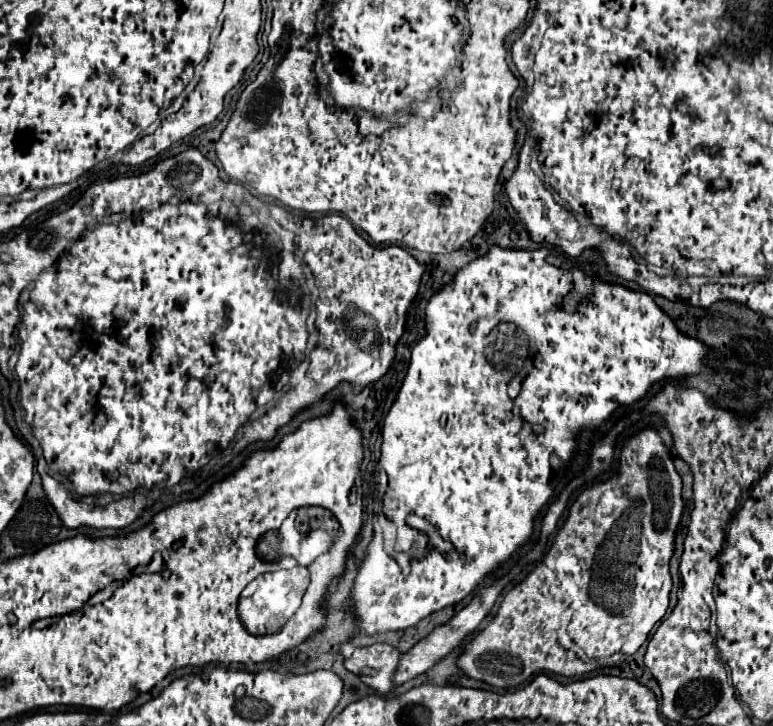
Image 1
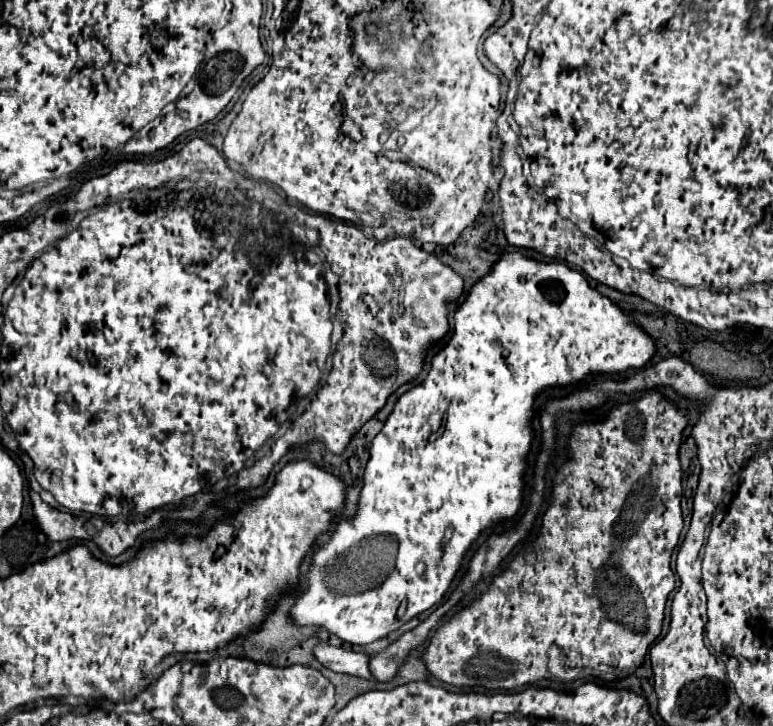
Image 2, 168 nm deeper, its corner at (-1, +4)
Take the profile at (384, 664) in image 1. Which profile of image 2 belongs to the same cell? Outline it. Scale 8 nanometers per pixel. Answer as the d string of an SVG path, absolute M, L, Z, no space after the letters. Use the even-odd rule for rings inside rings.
M317 644L313 648L315 658L329 670L337 674L349 674L359 678L371 678L369 672L369 656L365 652L353 652L329 644Z

